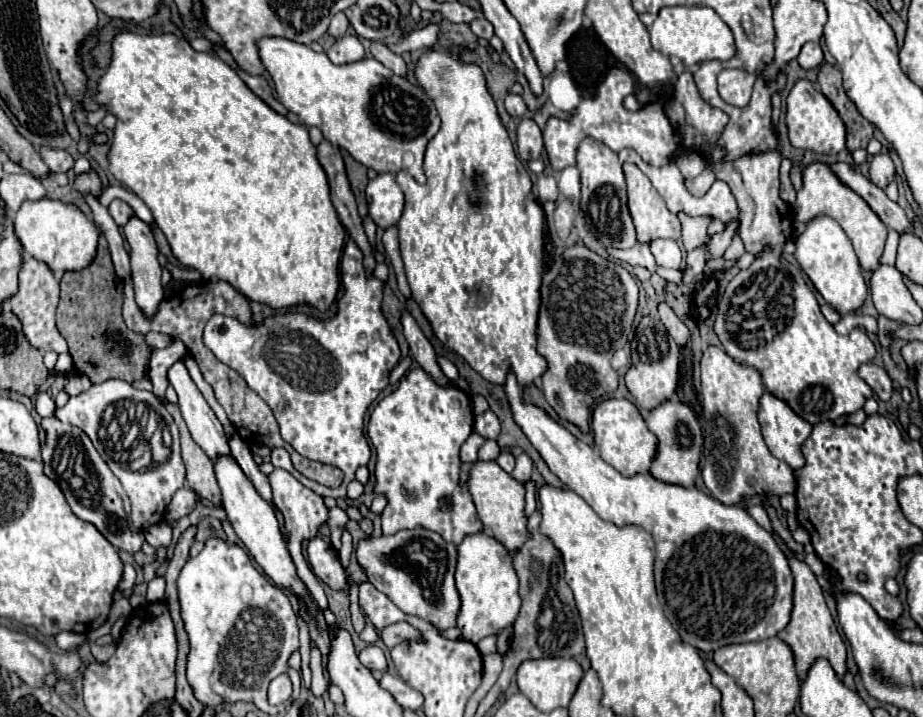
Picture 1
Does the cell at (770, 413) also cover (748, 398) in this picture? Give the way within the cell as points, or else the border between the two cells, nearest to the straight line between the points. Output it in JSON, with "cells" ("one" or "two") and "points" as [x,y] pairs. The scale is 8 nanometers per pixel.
{"cells":"two","points":[[766,391],[761,398],[758,413],[765,442],[771,454],[775,458],[786,462],[794,471]]}

